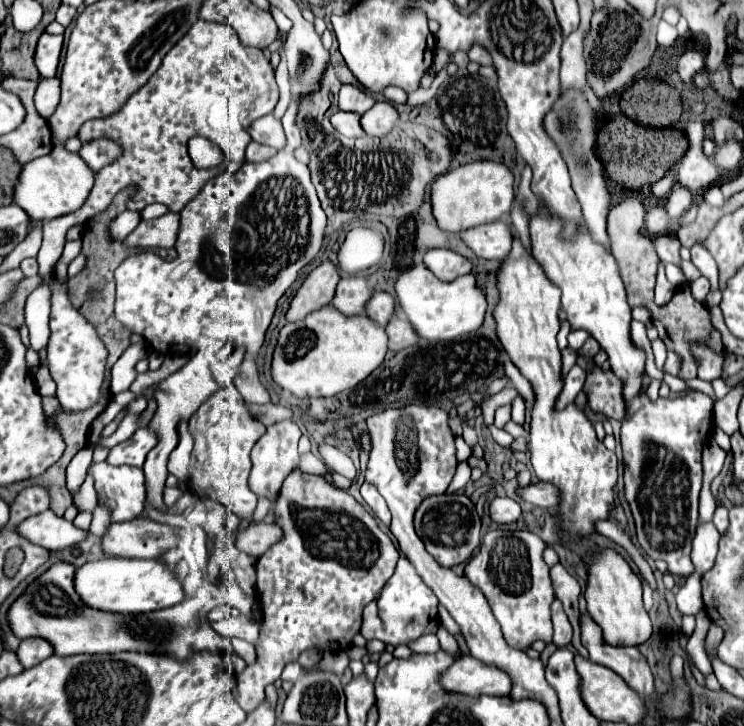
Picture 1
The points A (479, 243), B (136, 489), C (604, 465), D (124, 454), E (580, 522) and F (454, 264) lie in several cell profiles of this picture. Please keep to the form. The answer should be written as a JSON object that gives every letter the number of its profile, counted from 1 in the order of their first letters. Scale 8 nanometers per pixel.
{"A":1,"B":2,"C":3,"D":4,"E":3,"F":5}

